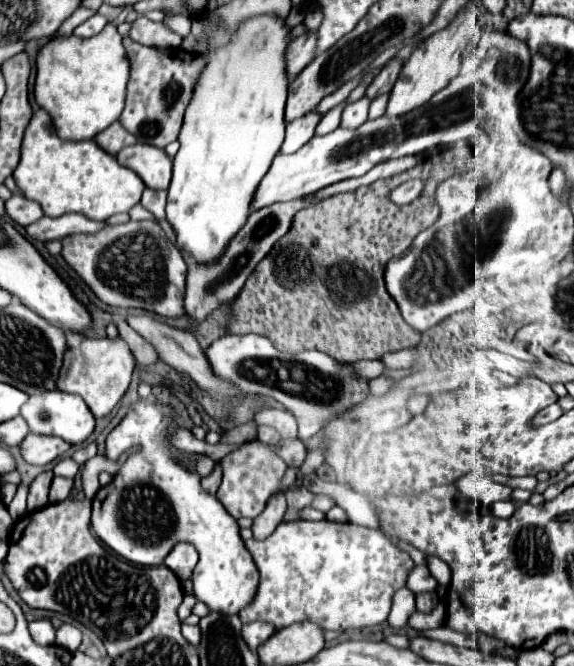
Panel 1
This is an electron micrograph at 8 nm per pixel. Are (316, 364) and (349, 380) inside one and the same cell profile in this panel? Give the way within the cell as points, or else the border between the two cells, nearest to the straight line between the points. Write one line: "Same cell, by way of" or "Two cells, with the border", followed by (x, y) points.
Same cell, by way of (332, 369)

